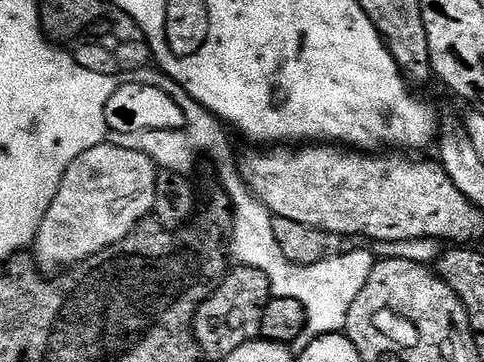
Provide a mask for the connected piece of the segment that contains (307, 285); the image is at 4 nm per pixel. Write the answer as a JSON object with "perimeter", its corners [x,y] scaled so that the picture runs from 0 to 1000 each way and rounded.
{"perimeter":[[[736,685],[729,696],[680,702],[647,729],[610,729],[599,713],[566,702],[527,710],[529,738],[550,757],[564,820],[581,818],[587,829],[605,829],[628,848],[624,892],[628,906],[655,906],[659,917],[680,906],[684,917],[709,920],[715,909],[715,878],[723,867],[723,845],[731,845],[731,823],[740,823],[748,790],[756,790],[756,768],[764,768],[764,746],[777,732],[779,710],[767,707],[752,685]]]}

